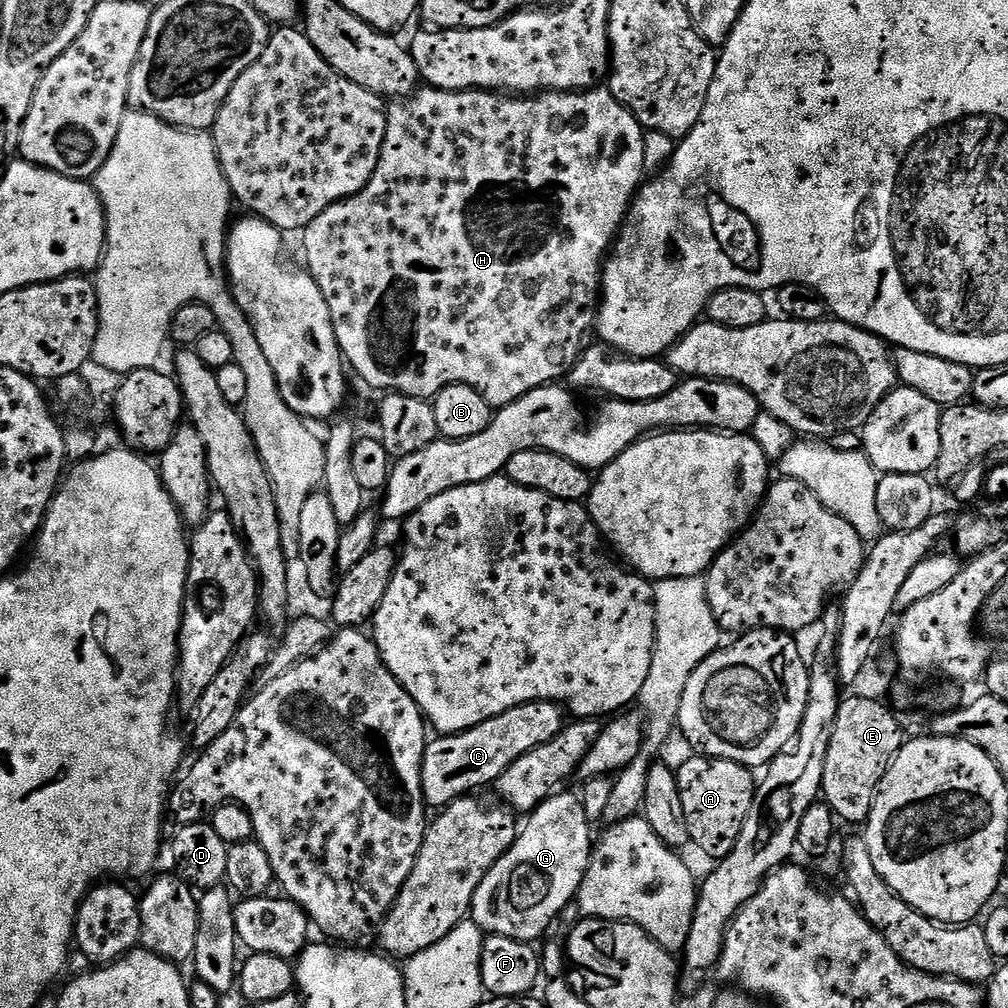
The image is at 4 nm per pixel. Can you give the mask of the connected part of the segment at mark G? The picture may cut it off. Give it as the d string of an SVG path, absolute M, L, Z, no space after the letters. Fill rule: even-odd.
M557 791L543 800L535 812L527 817L528 825L519 829L515 842L510 850L488 871L486 878L478 886L472 899L470 919L480 927L485 934L505 936L521 940L523 944L532 944L536 940L543 941L548 927L555 920L561 919L564 907L573 903L577 892L582 886L582 878L588 869L594 847L592 836L593 821L586 818L584 801L572 792Z

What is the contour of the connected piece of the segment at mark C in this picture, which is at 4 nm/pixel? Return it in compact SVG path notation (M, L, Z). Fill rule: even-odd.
M535 700L506 710L494 718L484 720L465 732L453 736L443 734L429 739L424 748L422 790L424 803L429 809L443 810L455 800L479 793L479 788L495 785L496 779L522 754L530 754L538 746L550 742L565 727L566 712L561 705L550 700Z

